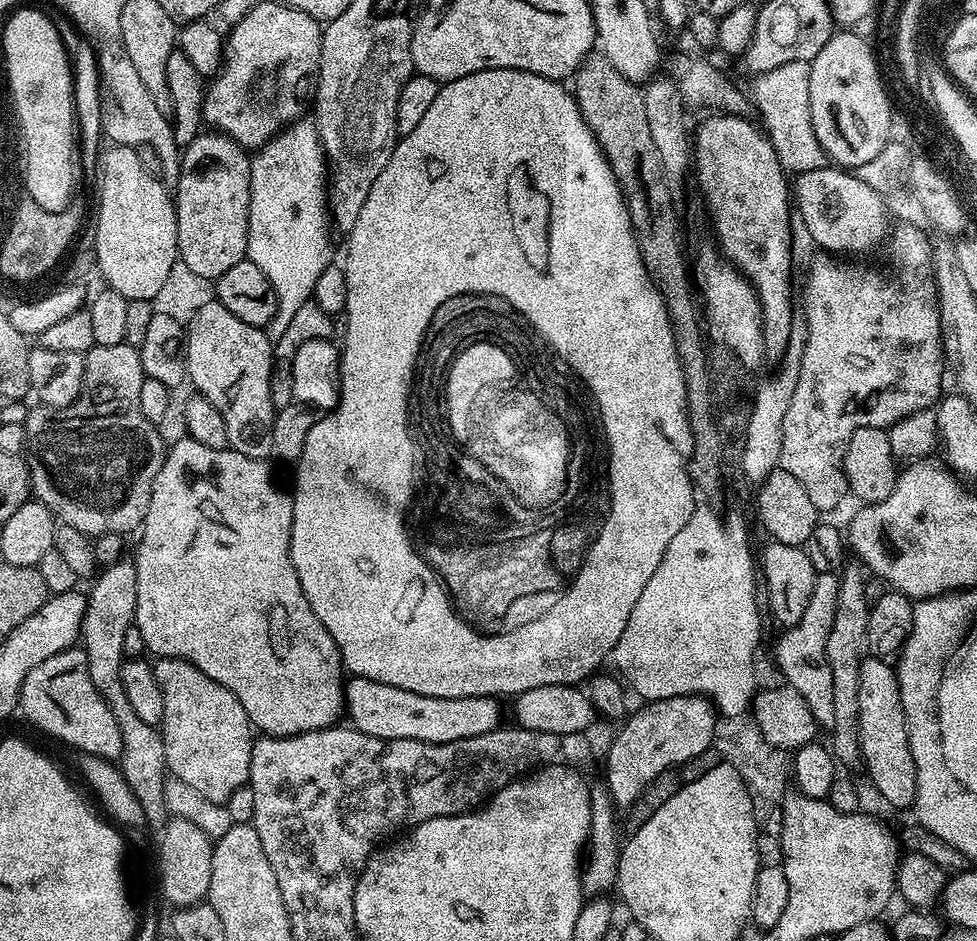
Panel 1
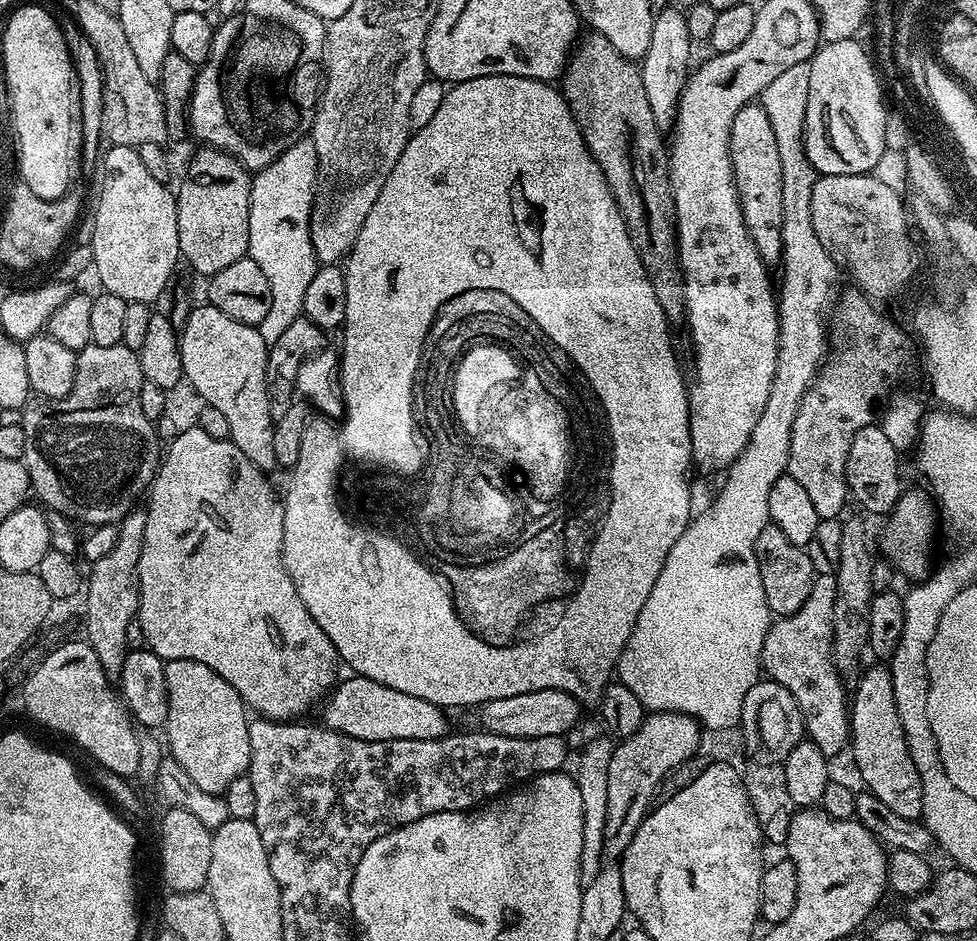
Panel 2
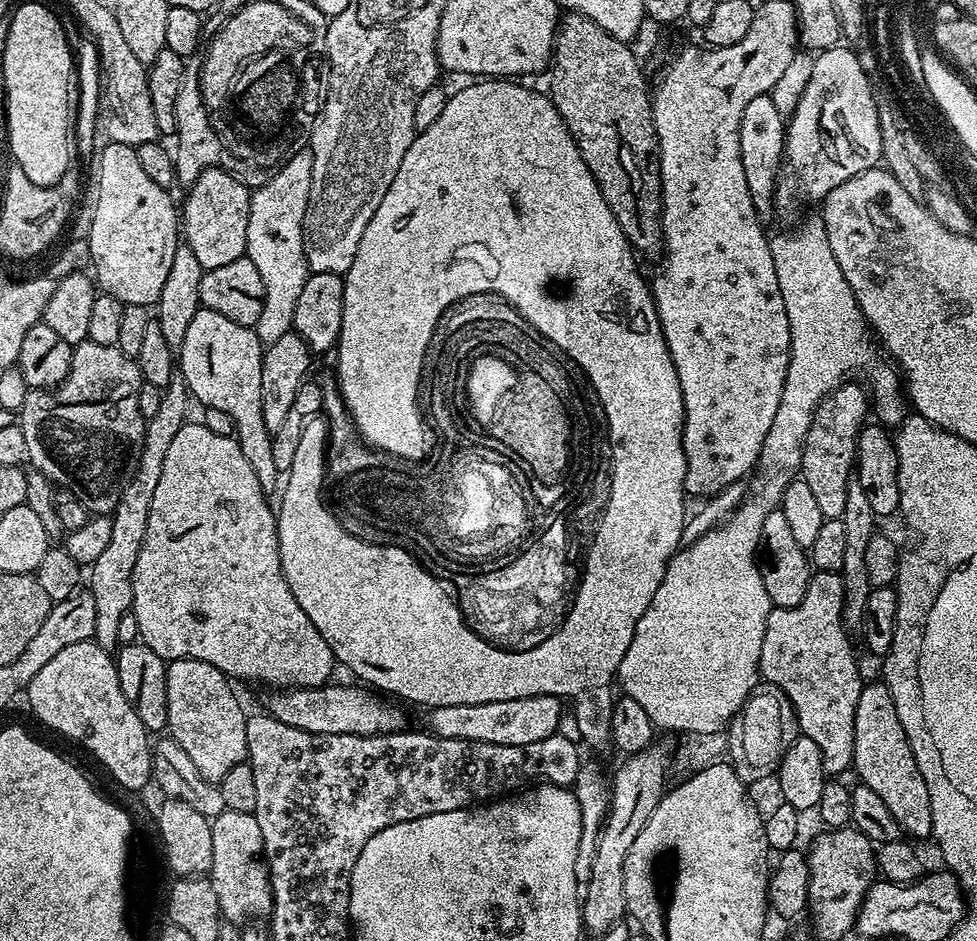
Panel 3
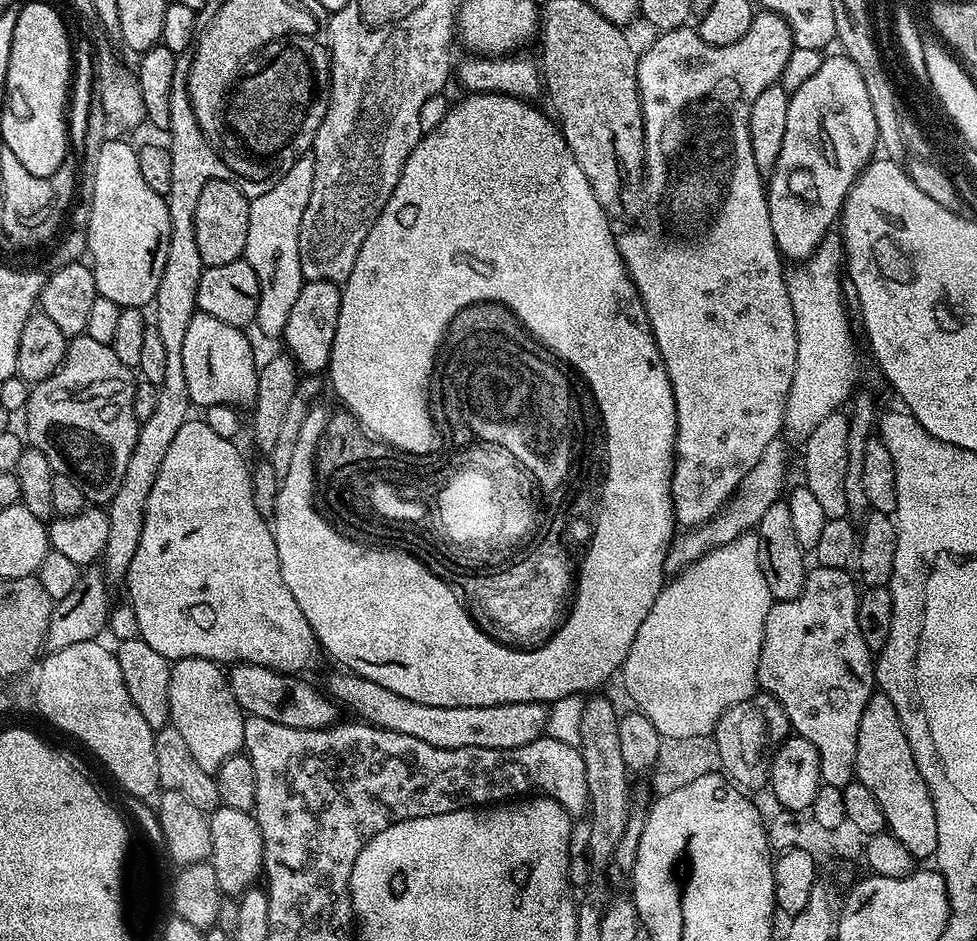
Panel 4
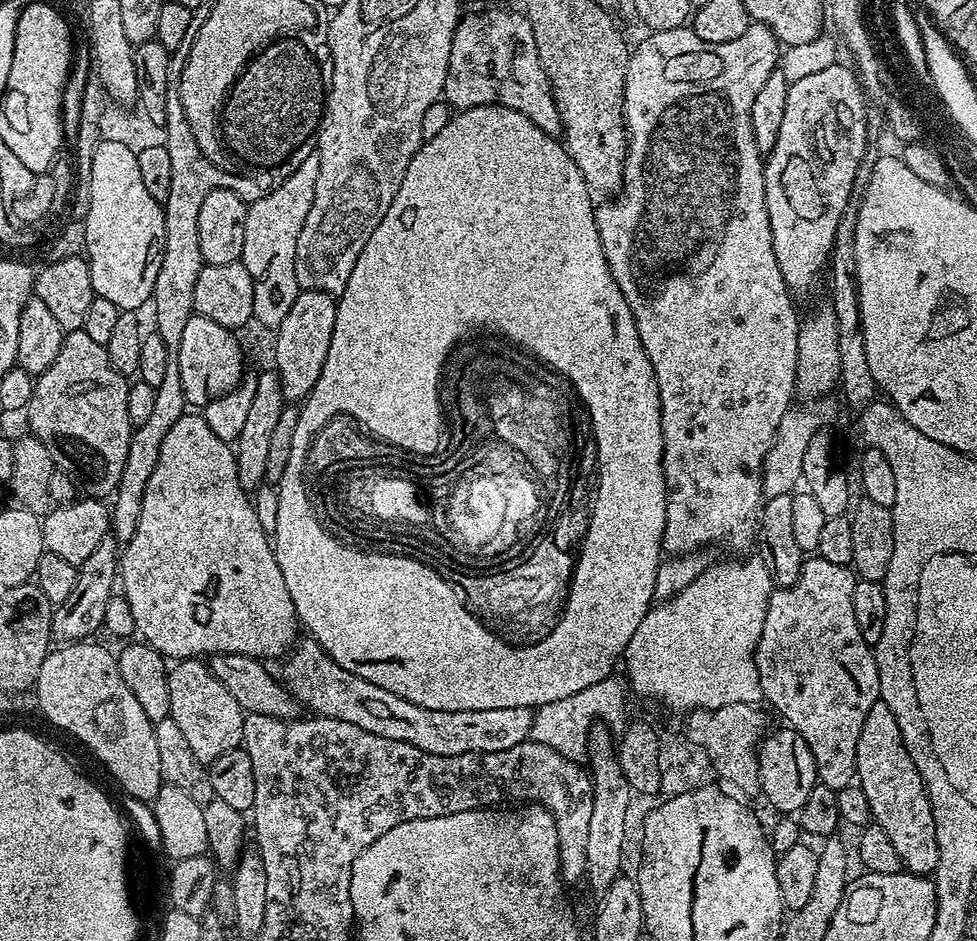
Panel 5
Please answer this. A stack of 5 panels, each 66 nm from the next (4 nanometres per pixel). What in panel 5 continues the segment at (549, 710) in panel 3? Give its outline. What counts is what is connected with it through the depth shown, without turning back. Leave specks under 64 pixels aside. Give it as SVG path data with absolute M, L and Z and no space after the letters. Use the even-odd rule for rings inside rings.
M311 638L301 639L287 653L284 662L283 683L307 711L309 708L309 713L350 722L350 726L362 726L362 730L370 730L370 734L382 734L382 738L410 742L418 746L418 750L426 750L426 754L453 756L463 752L510 750L510 746L518 746L532 735L533 709L531 708L510 706L502 710L462 710L461 712L426 710L422 706L414 706L414 702L406 702L406 698L398 698L398 694L390 694L390 690L382 690L382 686L374 686L374 682L366 678L358 678L358 674L350 674L350 670L338 666L334 658L324 653L321 644Z

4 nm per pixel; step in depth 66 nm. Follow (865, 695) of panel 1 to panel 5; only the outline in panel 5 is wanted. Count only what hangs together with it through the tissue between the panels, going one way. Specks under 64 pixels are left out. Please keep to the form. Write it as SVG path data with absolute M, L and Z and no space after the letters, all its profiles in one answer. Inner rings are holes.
M882 699L870 706L870 714L866 714L866 722L862 722L862 734L858 734L856 780L866 794L871 819L885 831L901 865L917 874L935 873L940 847L928 788L922 774L918 774L918 766L914 766L914 758L910 758L906 750L906 742L902 742L898 718L894 718L890 706Z

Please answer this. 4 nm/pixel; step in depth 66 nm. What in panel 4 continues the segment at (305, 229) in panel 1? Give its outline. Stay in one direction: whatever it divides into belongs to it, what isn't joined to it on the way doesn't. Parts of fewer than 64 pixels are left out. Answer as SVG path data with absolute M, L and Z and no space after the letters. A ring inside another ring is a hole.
M315 155L299 156L278 178L278 182L260 197L250 200L250 222L246 230L246 246L243 259L258 274L260 297L255 327L264 336L283 337L286 318L290 318L290 308L298 299L298 290L306 283L298 258L298 234L302 226L302 214L310 202L310 190L314 186Z

